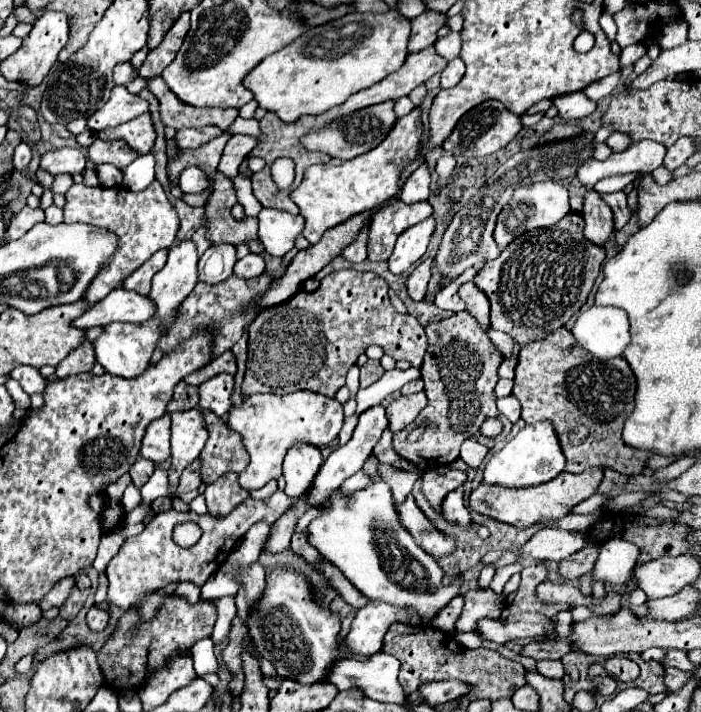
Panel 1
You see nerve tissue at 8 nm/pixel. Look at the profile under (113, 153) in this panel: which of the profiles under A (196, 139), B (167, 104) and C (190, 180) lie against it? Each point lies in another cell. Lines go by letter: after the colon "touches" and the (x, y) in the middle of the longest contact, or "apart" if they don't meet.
A: apart
B: apart
C: apart

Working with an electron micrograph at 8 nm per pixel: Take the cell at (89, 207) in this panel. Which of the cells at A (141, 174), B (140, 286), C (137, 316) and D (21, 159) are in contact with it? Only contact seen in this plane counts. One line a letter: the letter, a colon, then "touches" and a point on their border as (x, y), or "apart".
A: touches (138, 191)
B: touches (142, 263)
C: touches (107, 294)
D: apart

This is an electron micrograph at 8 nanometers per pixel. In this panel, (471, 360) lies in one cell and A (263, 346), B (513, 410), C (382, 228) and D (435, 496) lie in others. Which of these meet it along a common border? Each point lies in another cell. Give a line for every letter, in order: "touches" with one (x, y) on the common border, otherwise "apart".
A: touches (426, 347)
B: touches (501, 413)
C: apart
D: touches (431, 470)

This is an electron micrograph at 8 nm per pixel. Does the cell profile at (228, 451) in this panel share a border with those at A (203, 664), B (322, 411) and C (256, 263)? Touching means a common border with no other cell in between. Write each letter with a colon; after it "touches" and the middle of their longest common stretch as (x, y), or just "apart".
A: apart
B: touches (242, 442)
C: apart

